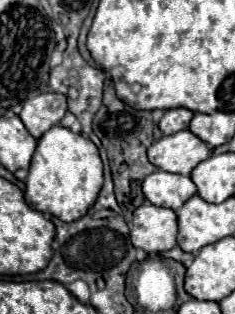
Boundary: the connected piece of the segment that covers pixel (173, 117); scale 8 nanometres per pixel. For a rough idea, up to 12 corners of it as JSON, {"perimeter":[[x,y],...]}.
{"perimeter":[[169,109],[159,121],[163,135],[189,127],[189,109]]}

